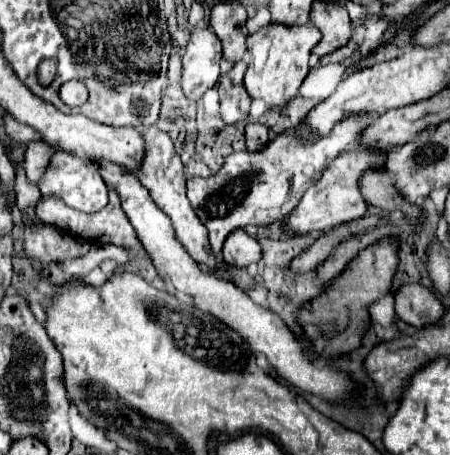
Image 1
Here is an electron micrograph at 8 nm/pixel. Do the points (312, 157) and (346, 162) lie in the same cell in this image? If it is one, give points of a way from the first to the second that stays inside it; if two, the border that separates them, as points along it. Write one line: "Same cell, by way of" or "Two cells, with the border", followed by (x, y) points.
Two cells, with the border (284, 220), (295, 210), (307, 189), (320, 179), (328, 164), (341, 153), (350, 150), (350, 148), (358, 144)

